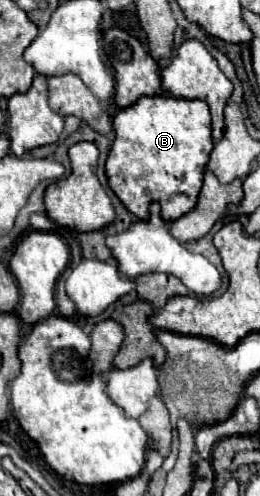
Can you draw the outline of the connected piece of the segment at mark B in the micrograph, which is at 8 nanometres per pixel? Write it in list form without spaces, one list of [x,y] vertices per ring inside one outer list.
[[[143,96],[131,108],[121,110],[113,118],[115,142],[107,156],[107,178],[111,190],[123,202],[123,206],[135,214],[139,220],[147,220],[149,206],[153,202],[161,204],[163,220],[177,220],[191,212],[197,204],[197,196],[203,182],[203,172],[213,150],[211,136],[211,114],[203,100],[183,100],[175,96]]]

